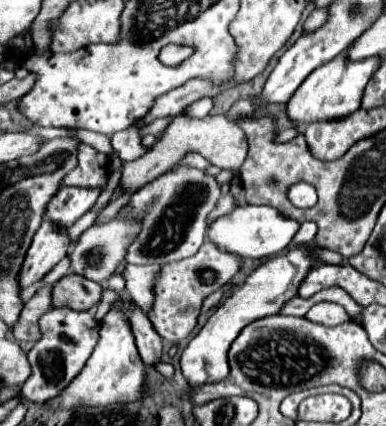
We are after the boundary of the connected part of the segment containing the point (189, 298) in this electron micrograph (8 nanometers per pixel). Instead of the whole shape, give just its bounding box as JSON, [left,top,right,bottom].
[149,241,241,343]

